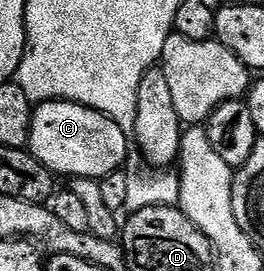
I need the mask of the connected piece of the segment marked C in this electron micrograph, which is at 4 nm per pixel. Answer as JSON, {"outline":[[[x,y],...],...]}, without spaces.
{"outline":[[[47,100],[45,104],[35,105],[27,149],[34,158],[38,158],[38,162],[42,162],[42,166],[49,168],[57,177],[100,180],[111,172],[119,172],[125,167],[124,163],[128,160],[128,142],[130,146],[129,133],[124,131],[120,121],[111,120],[98,110],[69,100]]]}

